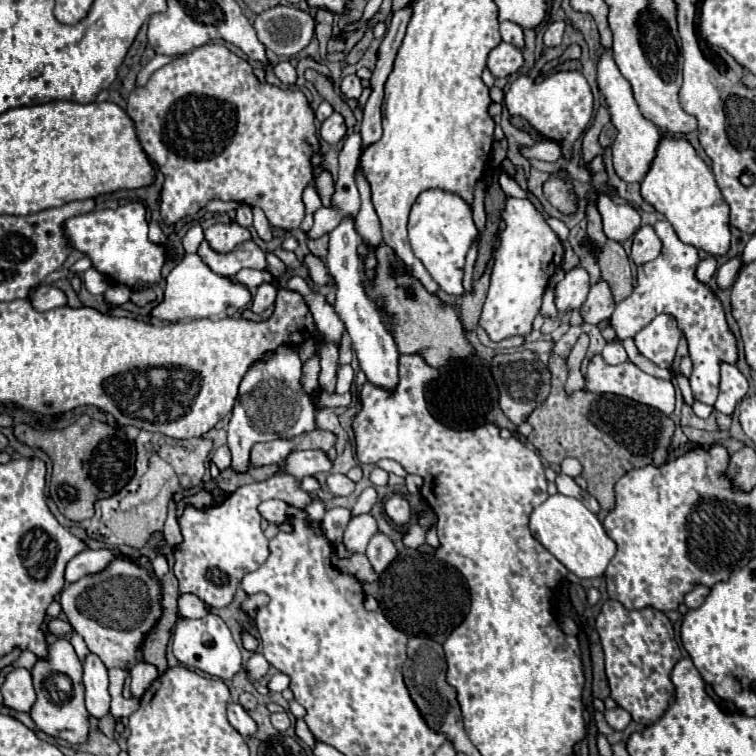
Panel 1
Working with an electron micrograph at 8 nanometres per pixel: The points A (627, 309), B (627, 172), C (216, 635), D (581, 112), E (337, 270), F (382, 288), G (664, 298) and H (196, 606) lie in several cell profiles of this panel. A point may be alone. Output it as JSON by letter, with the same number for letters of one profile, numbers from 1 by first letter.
{"A":1,"B":2,"C":3,"D":4,"E":5,"F":6,"G":1,"H":7}

